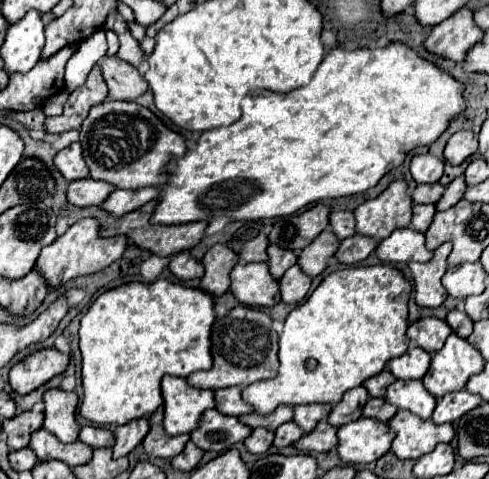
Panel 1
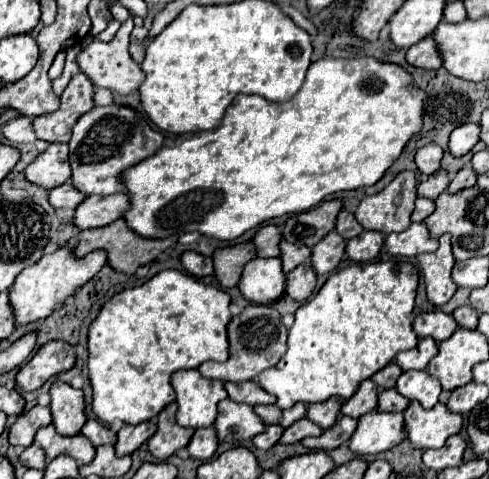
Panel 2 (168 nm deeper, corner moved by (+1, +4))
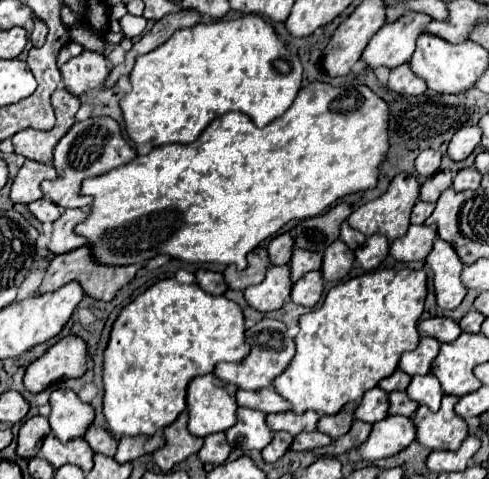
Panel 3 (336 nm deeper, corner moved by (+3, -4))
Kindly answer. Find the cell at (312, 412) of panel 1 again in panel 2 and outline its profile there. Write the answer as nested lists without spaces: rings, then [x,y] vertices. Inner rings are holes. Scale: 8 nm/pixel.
[[[329,398],[325,402],[317,402],[317,404],[309,404],[307,408],[307,418],[313,420],[319,428],[329,428],[333,426],[333,422],[337,420],[339,416],[339,410],[341,410],[341,398]]]

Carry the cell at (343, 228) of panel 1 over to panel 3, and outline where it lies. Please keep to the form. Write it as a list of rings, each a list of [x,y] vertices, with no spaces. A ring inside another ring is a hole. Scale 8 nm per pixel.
[[[343,222],[343,224],[341,224],[341,240],[343,240],[351,250],[357,250],[357,248],[361,248],[361,246],[365,244],[367,236],[363,236],[361,232],[353,230],[347,222]]]

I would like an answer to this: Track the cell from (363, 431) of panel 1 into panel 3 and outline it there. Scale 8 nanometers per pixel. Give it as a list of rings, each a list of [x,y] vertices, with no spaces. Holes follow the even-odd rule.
[[[387,416],[373,424],[373,432],[365,444],[357,450],[363,460],[375,462],[381,458],[389,458],[403,448],[407,448],[415,440],[415,424],[407,416]]]

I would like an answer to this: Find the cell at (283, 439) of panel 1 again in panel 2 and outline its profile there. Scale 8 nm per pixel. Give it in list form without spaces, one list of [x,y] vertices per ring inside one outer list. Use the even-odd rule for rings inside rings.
[[[301,418],[301,420],[293,422],[289,428],[285,428],[285,432],[283,432],[279,442],[281,444],[293,444],[293,442],[299,442],[299,440],[303,440],[307,436],[321,436],[321,432],[323,430],[317,424],[313,424],[307,418]]]

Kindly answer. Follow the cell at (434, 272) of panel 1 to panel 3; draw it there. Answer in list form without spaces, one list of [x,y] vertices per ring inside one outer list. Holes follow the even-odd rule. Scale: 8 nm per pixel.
[[[437,238],[433,242],[431,254],[427,256],[427,262],[435,272],[433,284],[435,284],[439,308],[443,308],[443,310],[457,308],[463,302],[467,288],[461,282],[463,262],[459,260],[455,248],[451,244],[447,244],[445,240]]]

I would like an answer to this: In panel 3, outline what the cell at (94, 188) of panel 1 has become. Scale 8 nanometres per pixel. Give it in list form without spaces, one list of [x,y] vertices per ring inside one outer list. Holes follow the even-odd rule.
[[[35,200],[27,206],[27,210],[39,220],[39,222],[55,222],[61,216],[61,208],[51,204],[51,200]]]

